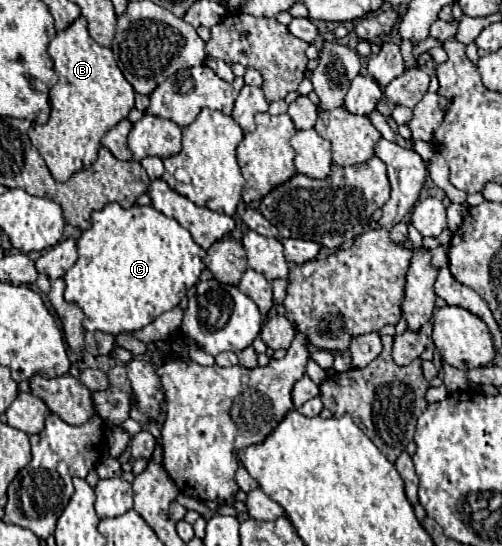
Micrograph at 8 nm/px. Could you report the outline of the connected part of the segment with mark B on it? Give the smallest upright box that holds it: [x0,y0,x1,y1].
[28,17,136,181]

